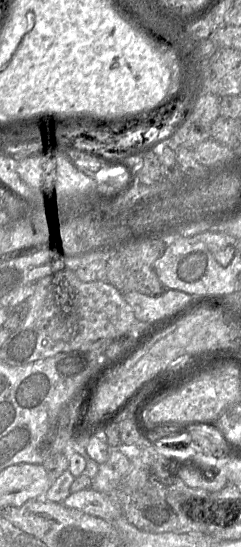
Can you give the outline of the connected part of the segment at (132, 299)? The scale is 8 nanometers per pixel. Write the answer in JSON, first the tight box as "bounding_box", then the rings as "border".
{"bounding_box":[122,289,206,323],"border":[[[174,289],[164,290],[162,294],[155,296],[136,291],[122,294],[136,318],[146,323],[158,319],[166,323],[177,320],[206,301],[202,296]]]}

